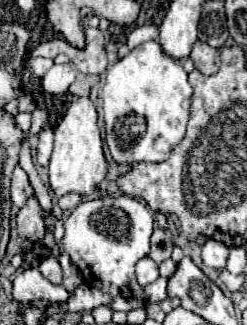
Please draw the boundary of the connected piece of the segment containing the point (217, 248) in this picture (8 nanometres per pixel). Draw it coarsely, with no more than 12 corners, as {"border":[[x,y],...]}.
{"border":[[207,240],[201,258],[205,266],[223,270],[229,248]]}

